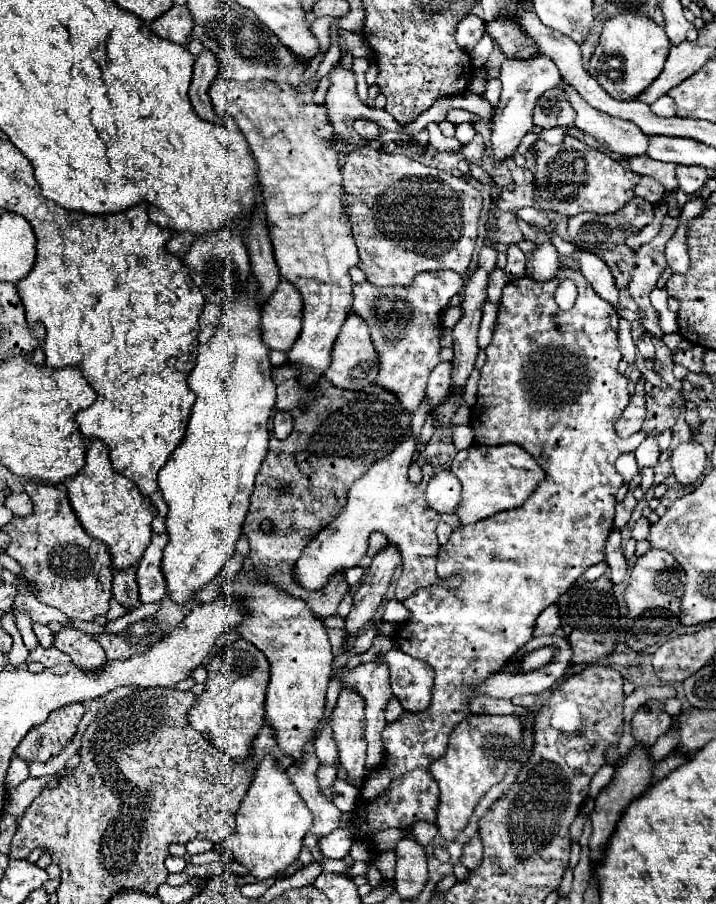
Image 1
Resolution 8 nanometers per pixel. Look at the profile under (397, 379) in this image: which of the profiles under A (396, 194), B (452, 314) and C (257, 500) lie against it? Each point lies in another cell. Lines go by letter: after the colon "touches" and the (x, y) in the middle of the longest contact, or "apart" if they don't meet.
A: touches (414, 278)
B: touches (441, 315)
C: touches (395, 394)

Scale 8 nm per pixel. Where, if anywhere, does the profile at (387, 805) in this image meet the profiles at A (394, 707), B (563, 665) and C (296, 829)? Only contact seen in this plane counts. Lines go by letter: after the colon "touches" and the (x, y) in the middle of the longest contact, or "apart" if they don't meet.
A: touches (396, 719)
B: touches (505, 667)
C: apart

